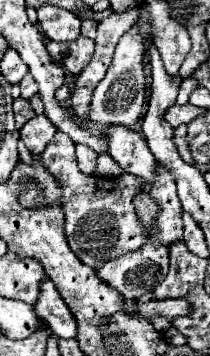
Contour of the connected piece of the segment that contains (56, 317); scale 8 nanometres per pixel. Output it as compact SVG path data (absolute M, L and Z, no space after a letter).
M44 276L40 282L40 296L34 308L36 314L52 328L58 338L76 336L76 320L72 320L72 312L68 312L68 306L60 298L58 290L54 288L52 280L48 280L48 276Z

